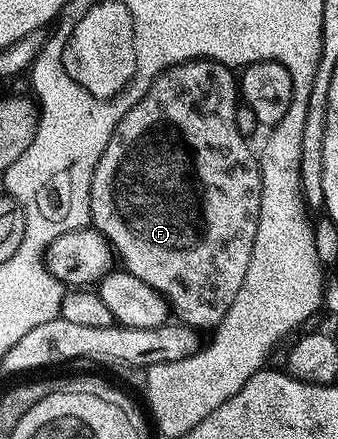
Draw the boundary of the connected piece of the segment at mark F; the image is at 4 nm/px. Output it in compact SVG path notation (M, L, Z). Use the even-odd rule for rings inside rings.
M188 60L185 64L160 73L148 85L144 97L120 119L102 158L92 170L92 219L91 227L101 232L112 245L113 253L130 274L142 278L154 290L167 296L171 311L178 315L179 323L197 330L215 329L220 319L228 312L234 294L244 281L248 263L252 257L252 243L256 237L256 216L260 213L260 170L257 157L248 149L240 124L236 121L236 100L238 104L238 76L228 65L217 60Z

